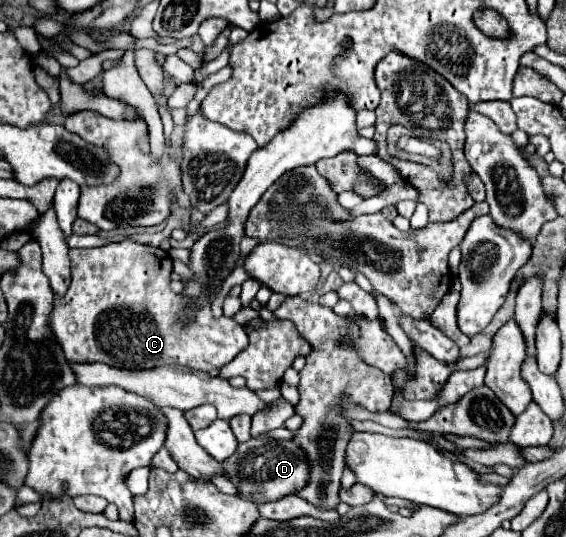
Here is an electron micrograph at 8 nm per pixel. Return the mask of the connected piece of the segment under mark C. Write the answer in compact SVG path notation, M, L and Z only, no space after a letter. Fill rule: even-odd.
M125 239L95 249L71 249L73 281L65 297L55 297L49 325L59 339L69 363L107 363L119 369L153 369L159 365L185 365L199 371L213 371L227 365L247 347L247 333L229 317L215 319L209 301L185 299L169 287L173 263L159 247L149 247ZM197 305L197 313L183 321L183 309Z

